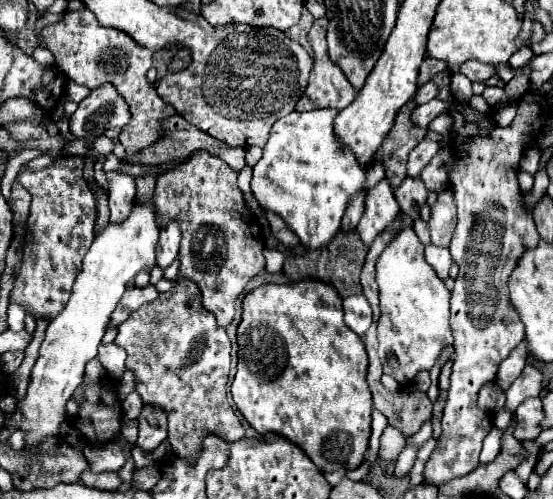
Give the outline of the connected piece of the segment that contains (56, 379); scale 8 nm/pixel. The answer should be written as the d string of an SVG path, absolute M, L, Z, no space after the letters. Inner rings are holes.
M148 198L148 202L136 202L136 206L132 206L132 214L120 222L120 226L108 224L86 252L84 266L72 288L70 302L66 304L64 312L48 324L46 338L40 346L40 356L32 368L28 394L22 402L18 402L18 408L24 414L20 428L28 432L28 448L38 446L46 436L58 434L58 424L66 414L66 402L80 386L86 362L98 354L106 324L126 290L126 282L132 282L140 270L156 266L154 250L160 236L160 226L154 212L152 198Z

